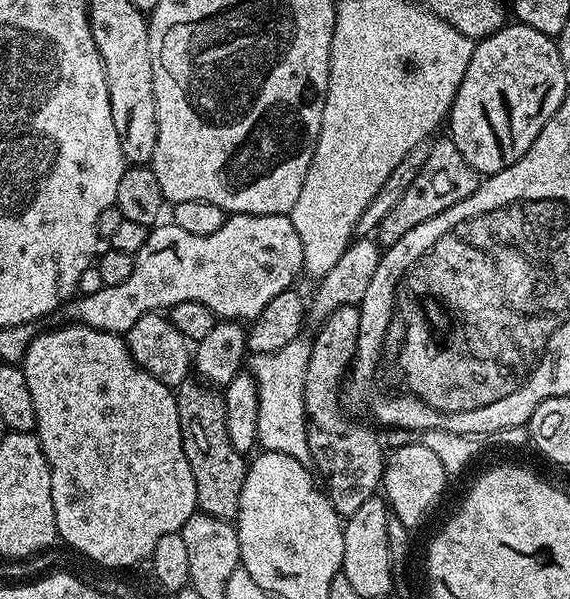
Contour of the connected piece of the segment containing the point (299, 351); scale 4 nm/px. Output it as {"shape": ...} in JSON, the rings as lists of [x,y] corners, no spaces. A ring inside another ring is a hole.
{"shape":[[[301,335],[286,347],[269,353],[252,353],[250,372],[256,379],[258,391],[258,435],[256,440],[261,450],[282,453],[308,463],[312,460],[308,442],[308,412],[304,406],[304,380],[312,354],[312,341]]]}

